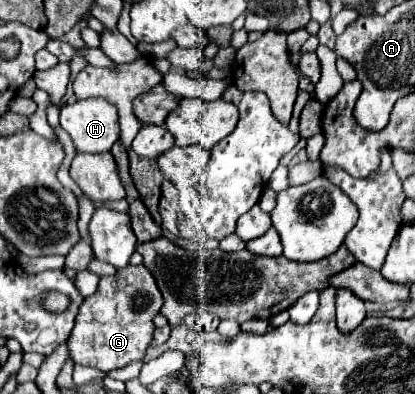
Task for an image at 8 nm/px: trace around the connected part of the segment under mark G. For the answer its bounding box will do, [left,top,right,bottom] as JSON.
[67,264,163,372]

